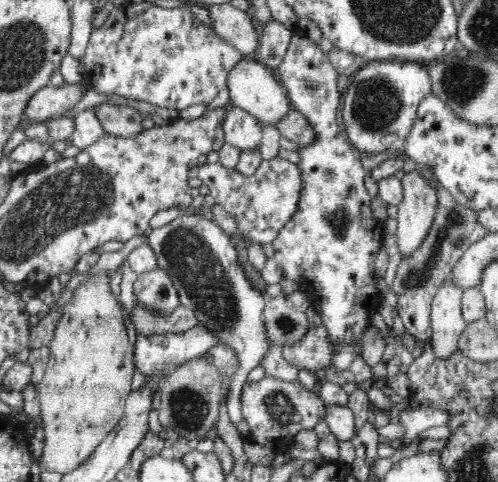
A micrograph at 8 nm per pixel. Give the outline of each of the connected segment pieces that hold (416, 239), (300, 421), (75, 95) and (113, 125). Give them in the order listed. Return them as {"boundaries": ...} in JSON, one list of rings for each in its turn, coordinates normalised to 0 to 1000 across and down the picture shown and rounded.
{"boundaries":[[[[843,357],[811,359],[809,409],[797,423],[799,510],[803,529],[827,527],[861,483],[876,440],[878,398]]],[[[534,778],[516,793],[492,795],[482,813],[482,838],[486,840],[488,869],[504,890],[510,919],[522,927],[534,927],[554,936],[560,944],[576,942],[590,927],[590,905],[606,892],[633,890],[639,876],[653,871],[653,834],[633,811],[610,807],[600,786],[572,790],[546,778]]],[[[169,172],[137,174],[110,180],[104,174],[88,178],[74,195],[68,195],[50,220],[48,243],[52,253],[88,253],[104,249],[133,228],[149,224],[167,203],[173,191]]],[[[197,216],[191,234],[213,276],[249,286],[285,274],[285,239],[269,222],[233,216]]]]}

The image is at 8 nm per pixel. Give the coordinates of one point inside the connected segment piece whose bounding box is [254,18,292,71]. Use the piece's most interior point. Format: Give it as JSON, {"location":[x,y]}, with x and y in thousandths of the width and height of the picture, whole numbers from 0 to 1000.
{"location":[552,83]}

